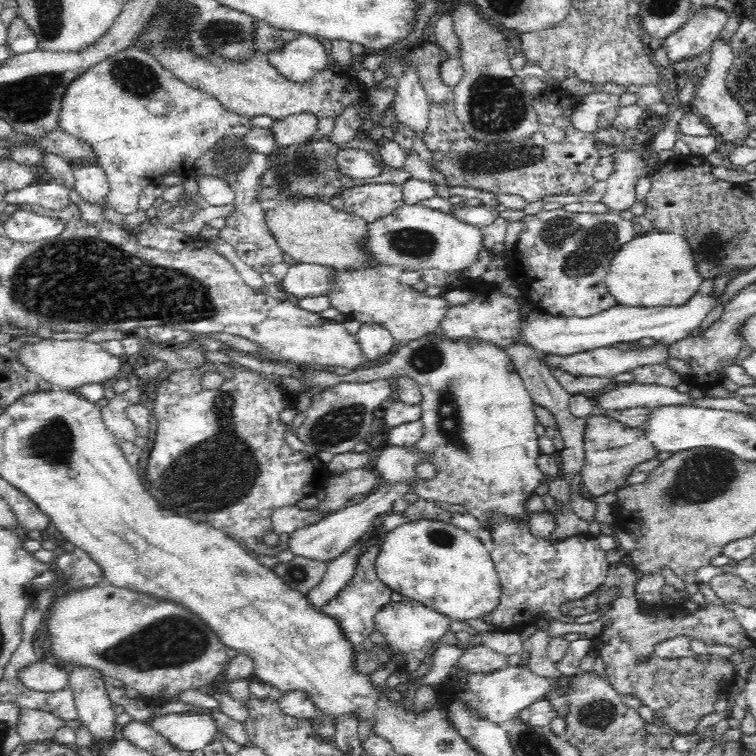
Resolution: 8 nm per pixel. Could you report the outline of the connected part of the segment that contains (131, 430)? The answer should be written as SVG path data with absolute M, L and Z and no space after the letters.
M136 384L123 394L116 395L104 406L98 406L100 410L100 417L106 426L106 429L113 434L117 440L134 440L136 431L134 424L128 419L127 409L132 404L140 403L140 396L142 390Z

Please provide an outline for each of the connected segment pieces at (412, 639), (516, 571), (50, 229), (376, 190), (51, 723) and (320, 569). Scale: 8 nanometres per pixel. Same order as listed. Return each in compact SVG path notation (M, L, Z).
M417 601L389 602L379 610L374 617L374 629L382 638L386 640L389 648L402 655L405 659L403 671L412 673L414 670L420 670L424 664L426 654L430 648L438 643L442 636L448 632L450 621L443 614L438 614L435 610L426 608Z
M511 522L490 526L488 530L493 538L489 548L502 581L502 596L500 606L484 619L486 622L492 623L496 630L520 633L526 626L535 624L538 610L564 623L588 624L599 620L592 614L571 617L560 611L565 602L597 591L606 578L611 564L596 536L572 536L566 543L549 546L545 539L534 538L528 528Z
M19 215L8 218L3 229L13 242L28 245L28 242L46 241L63 231L64 223L58 219Z
M366 184L354 186L350 188L350 190L343 192L340 197L343 200L342 209L344 211L348 214L363 218L369 224L388 216L391 212L394 212L403 205L402 189L393 184Z
M42 710L23 711L19 716L18 732L21 742L29 746L36 742L53 739L59 728L70 728L75 731L81 725L76 718L64 720Z
M294 555L289 562L274 566L274 571L291 587L308 593L322 582L327 571L327 562Z

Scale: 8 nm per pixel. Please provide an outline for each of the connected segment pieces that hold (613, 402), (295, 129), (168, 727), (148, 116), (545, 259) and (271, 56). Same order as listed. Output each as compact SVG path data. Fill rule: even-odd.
M628 382L616 384L614 390L595 397L596 405L613 410L654 406L691 406L696 404L696 396L690 392L681 391L678 387L662 386L660 384L639 384Z
M304 111L274 120L271 128L282 150L313 139L318 134L318 122L318 115L314 111Z
M210 709L196 713L170 713L152 720L156 732L180 750L202 750L217 737L218 725Z
M134 46L116 52L92 66L67 89L59 126L90 147L93 163L101 168L107 181L105 195L95 201L82 198L76 190L69 191L69 200L76 202L82 209L82 217L88 222L102 220L104 210L116 210L124 215L138 212L138 196L147 183L156 183L168 174L192 177L197 173L196 162L204 154L225 138L243 139L252 127L250 117L227 111L211 94L180 82L153 58Z
M559 207L553 210L541 209L536 214L526 215L520 224L522 230L508 264L509 278L536 310L564 318L588 318L617 305L616 299L608 291L606 276L613 254L634 238L635 230L631 220L622 218L619 213L570 212Z
M299 35L287 42L280 52L268 50L268 61L288 79L300 81L313 76L314 71L330 63L330 49L321 37Z

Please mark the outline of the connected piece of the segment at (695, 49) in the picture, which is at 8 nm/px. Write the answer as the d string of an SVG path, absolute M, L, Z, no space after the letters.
M712 4L698 8L680 28L665 39L663 46L672 63L695 57L710 49L723 29L730 12Z

